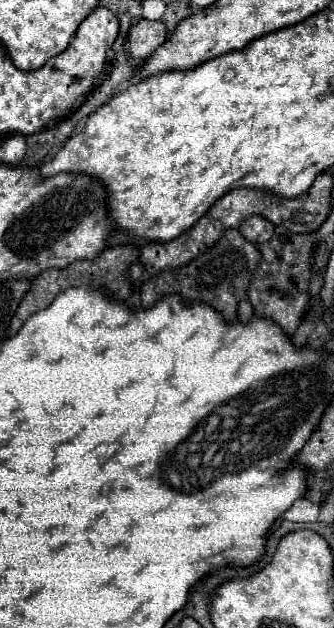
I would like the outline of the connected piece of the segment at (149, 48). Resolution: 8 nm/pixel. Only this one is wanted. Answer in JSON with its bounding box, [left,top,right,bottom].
[129,19,167,59]

